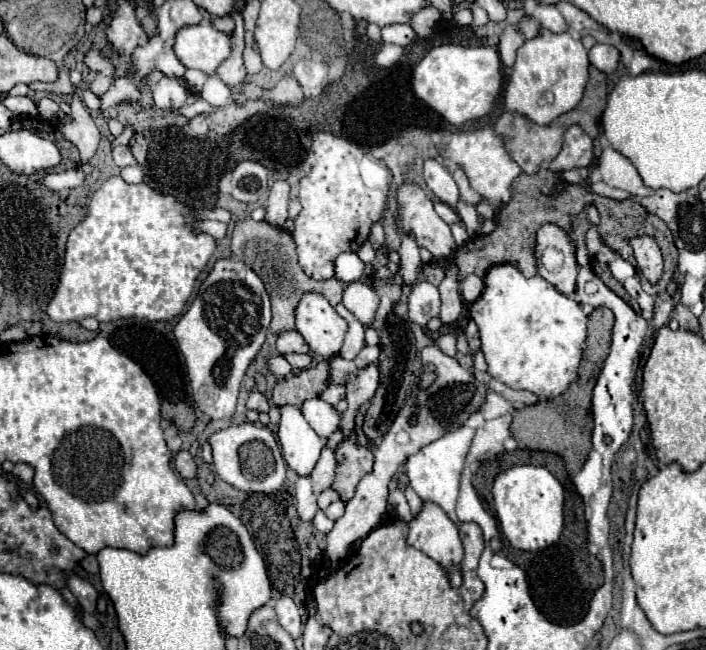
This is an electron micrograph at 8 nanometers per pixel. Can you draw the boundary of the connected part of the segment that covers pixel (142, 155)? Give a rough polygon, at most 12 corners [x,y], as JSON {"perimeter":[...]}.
{"perimeter":[[134,134],[130,150],[138,164],[146,162],[146,140]]}

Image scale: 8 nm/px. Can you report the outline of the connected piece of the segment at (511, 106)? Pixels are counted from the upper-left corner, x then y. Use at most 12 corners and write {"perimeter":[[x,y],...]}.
{"perimeter":[[570,32],[526,40],[502,110],[540,126],[582,100],[588,50]]}

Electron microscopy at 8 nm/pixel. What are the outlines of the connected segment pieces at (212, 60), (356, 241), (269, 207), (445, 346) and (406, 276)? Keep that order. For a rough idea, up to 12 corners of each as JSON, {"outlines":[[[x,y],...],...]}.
{"outlines":[[[210,22],[176,34],[186,68],[216,74],[232,52],[232,34]],[[312,138],[294,242],[334,278],[380,220],[392,174],[354,142]],[[276,180],[266,202],[266,222],[282,226],[288,218],[286,180]],[[444,334],[436,340],[440,350],[456,356],[456,334]],[[402,236],[398,274],[414,286],[422,272],[420,248]]]}

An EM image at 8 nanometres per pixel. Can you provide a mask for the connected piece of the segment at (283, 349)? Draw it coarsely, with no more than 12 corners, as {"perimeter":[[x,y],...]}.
{"perimeter":[[296,330],[282,332],[276,348],[282,356],[290,352],[308,354],[306,340]]}

